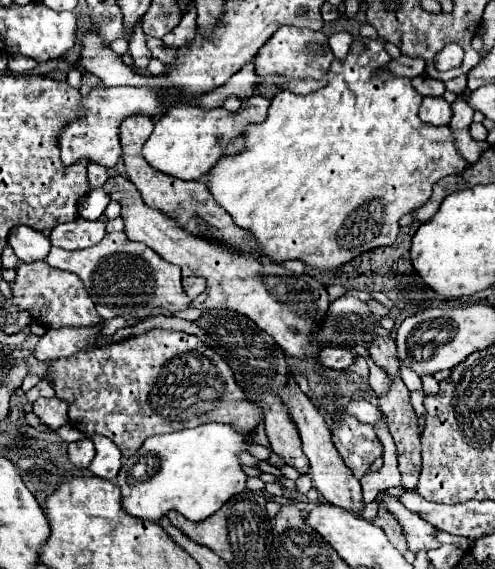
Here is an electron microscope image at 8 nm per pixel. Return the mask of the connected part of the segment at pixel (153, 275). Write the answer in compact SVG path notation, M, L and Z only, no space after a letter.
M110 233L100 243L90 249L66 251L60 247L52 247L48 257L44 259L50 267L70 271L80 277L88 295L92 297L96 311L102 319L122 317L142 321L152 315L154 309L168 311L172 315L176 311L184 311L190 307L192 299L184 293L180 283L180 267L166 263L158 253L154 253L144 243L134 243L126 237L126 233Z

